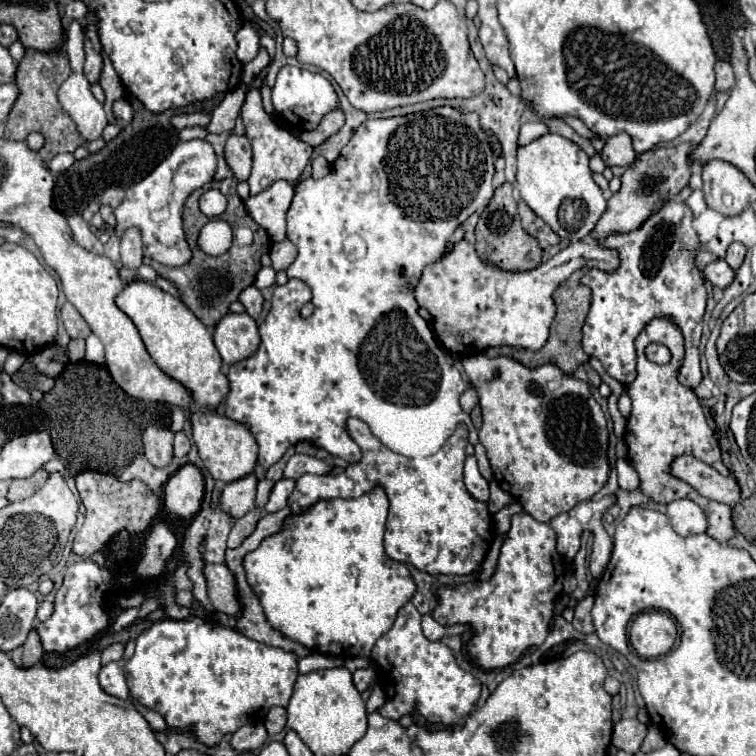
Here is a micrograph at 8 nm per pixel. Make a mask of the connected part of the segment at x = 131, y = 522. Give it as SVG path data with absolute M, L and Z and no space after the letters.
M83 470L77 474L75 480L87 512L85 512L85 524L73 540L73 552L83 558L89 558L97 550L101 550L111 540L111 536L121 530L139 530L139 532L147 530L159 514L161 508L159 496L153 490L149 490L149 486L143 484L141 480L121 482L113 474L103 474L95 470Z

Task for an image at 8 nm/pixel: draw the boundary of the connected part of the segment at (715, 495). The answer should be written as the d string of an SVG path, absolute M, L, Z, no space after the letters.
M679 456L671 462L671 476L693 486L701 496L735 506L741 502L739 484L733 476L721 476L709 464L697 460L695 456Z

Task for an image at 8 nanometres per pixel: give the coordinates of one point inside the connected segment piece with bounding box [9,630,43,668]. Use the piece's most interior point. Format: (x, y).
(26, 656)

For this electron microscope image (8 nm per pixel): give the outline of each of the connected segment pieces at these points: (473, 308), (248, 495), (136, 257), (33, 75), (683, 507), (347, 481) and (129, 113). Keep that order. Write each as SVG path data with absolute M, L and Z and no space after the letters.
M461 240L453 244L453 250L441 260L423 270L419 284L415 286L415 300L433 316L435 338L445 350L459 358L481 354L483 350L497 346L539 350L547 342L549 326L555 318L553 292L583 266L611 272L619 266L619 260L615 252L601 248L597 242L575 242L533 270L507 272L483 262L477 256L475 246Z
M255 474L229 482L221 494L221 508L233 518L245 516L255 506L255 488L257 488Z
M127 228L121 236L121 264L139 268L143 260L143 242L139 228Z
M29 48L25 58L17 66L17 88L19 88L19 98L11 108L11 114L7 116L7 128L5 128L5 138L7 140L25 140L31 132L39 132L45 138L43 148L39 150L41 158L45 162L51 162L57 154L61 152L75 152L75 148L85 146L85 138L79 134L77 124L71 120L69 114L61 108L57 100L57 90L59 86L71 76L71 66L65 48L55 48L51 52L39 52Z
M673 500L667 504L671 526L681 536L707 532L707 516L693 500Z
M359 418L347 420L347 434L361 448L361 462L347 466L345 472L337 476L303 474L295 484L295 496L289 498L291 512L301 514L319 500L357 498L375 484L381 484L391 502L384 534L385 554L391 560L413 564L417 570L429 574L471 574L479 570L485 552L493 542L493 532L487 504L473 500L463 484L467 426L459 424L455 434L437 454L415 460L391 452Z
M123 98L113 102L113 114L115 114L115 118L119 120L121 126L131 124L131 120L133 120L133 108L131 108L131 104L129 104L127 100L123 100Z

